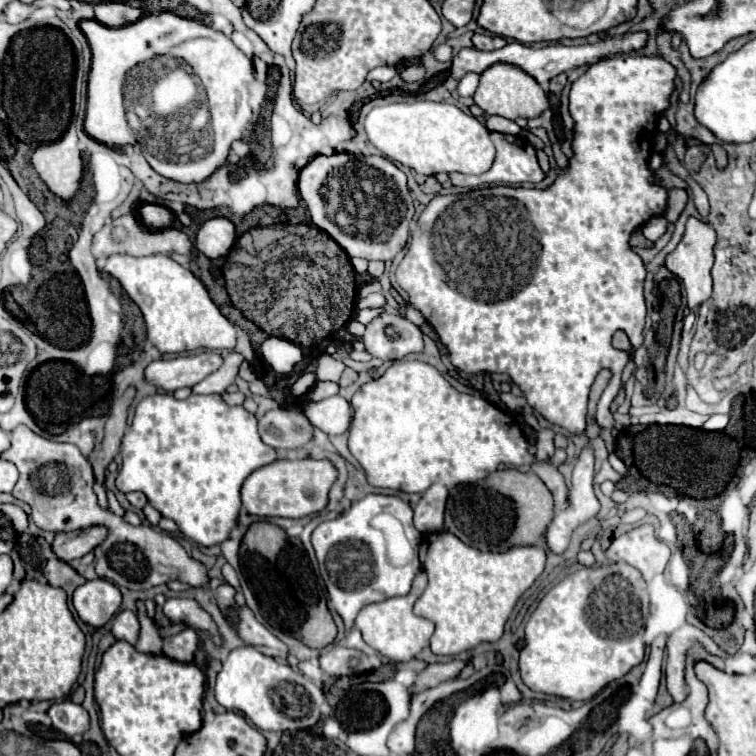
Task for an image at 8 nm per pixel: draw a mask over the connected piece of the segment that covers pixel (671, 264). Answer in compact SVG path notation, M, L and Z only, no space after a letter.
M689 218L687 220L687 230L677 244L677 248L665 258L667 270L671 270L683 284L687 292L687 304L689 308L697 308L711 296L711 266L713 266L713 244L715 244L715 232L709 224Z

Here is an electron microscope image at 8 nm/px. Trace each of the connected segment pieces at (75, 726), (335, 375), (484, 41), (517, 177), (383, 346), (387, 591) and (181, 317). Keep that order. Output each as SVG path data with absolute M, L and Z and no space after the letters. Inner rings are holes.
M71 700L55 702L49 708L49 718L53 722L53 728L63 732L67 738L73 738L75 734L83 734L89 730L89 714L81 704L75 704Z
M325 356L317 364L317 380L321 380L321 382L325 382L325 380L339 382L339 376L341 376L343 368L345 368L343 362L337 362L331 356Z
M475 34L473 44L477 48L503 48L507 44L505 38L501 36L485 36L485 34Z
M489 132L489 136L497 148L497 158L493 168L481 176L451 172L449 178L455 186L477 188L481 184L491 184L491 182L521 184L521 182L541 182L545 178L545 172L537 162L537 152L529 142L501 132Z
M381 314L377 318L373 318L367 328L365 334L361 336L361 342L365 346L365 352L369 352L373 358L379 358L383 362L387 360L401 360L407 354L415 354L423 350L423 334L421 330L409 322L403 316L393 316L393 314Z
M367 494L363 500L355 502L347 514L319 524L311 542L319 558L321 576L325 580L331 604L343 618L345 630L353 628L355 616L365 604L409 594L411 582L421 570L421 534L413 526L411 506L399 496ZM377 516L379 522L373 522Z
M117 254L105 260L103 270L115 276L129 298L137 302L147 324L147 340L159 352L179 354L197 348L235 348L235 324L219 312L203 282L193 278L193 272L177 264L173 258L161 254L141 258Z

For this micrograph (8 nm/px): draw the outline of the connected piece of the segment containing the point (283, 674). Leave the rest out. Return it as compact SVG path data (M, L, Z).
M253 646L233 650L229 658L223 662L223 668L217 676L215 698L227 710L241 710L259 730L275 730L275 732L315 726L321 718L319 708L325 700L323 692L311 680L297 674L291 666L279 664L273 658L263 656Z

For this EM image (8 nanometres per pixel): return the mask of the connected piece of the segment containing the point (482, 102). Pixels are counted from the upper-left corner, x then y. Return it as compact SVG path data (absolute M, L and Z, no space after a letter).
M497 62L481 74L481 82L473 98L475 98L475 104L481 106L487 114L499 114L509 120L537 118L543 114L545 108L549 108L547 94L537 84L537 80L533 80L533 76L529 76L527 72L521 72L521 68L505 62Z

